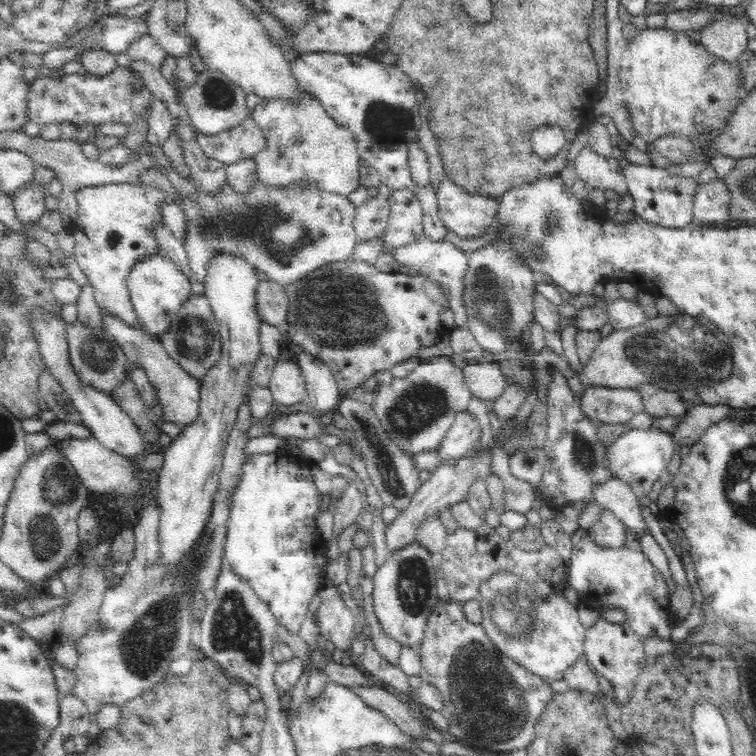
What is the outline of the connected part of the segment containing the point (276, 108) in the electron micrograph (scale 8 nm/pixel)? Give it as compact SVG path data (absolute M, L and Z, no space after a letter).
M296 85L289 97L259 97L254 109L250 110L250 116L263 136L263 147L249 158L253 164L253 178L261 188L315 188L347 196L359 185L358 171L362 160L354 137L332 118L316 95Z

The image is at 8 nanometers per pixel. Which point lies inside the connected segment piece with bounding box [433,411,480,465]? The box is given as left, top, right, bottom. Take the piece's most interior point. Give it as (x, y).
(458, 440)

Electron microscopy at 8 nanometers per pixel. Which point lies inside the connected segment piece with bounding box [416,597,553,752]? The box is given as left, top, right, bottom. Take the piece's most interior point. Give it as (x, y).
(492, 703)

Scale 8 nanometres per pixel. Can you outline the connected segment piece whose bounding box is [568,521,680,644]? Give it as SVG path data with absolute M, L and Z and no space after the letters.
M621 521L623 535L618 548L598 546L590 540L587 530L579 528L571 537L571 559L569 563L569 586L577 592L580 604L598 614L620 610L624 614L623 624L640 638L642 644L650 638L672 640L672 630L680 620L670 607L670 586L666 576L650 562L642 550L640 536L634 527Z

